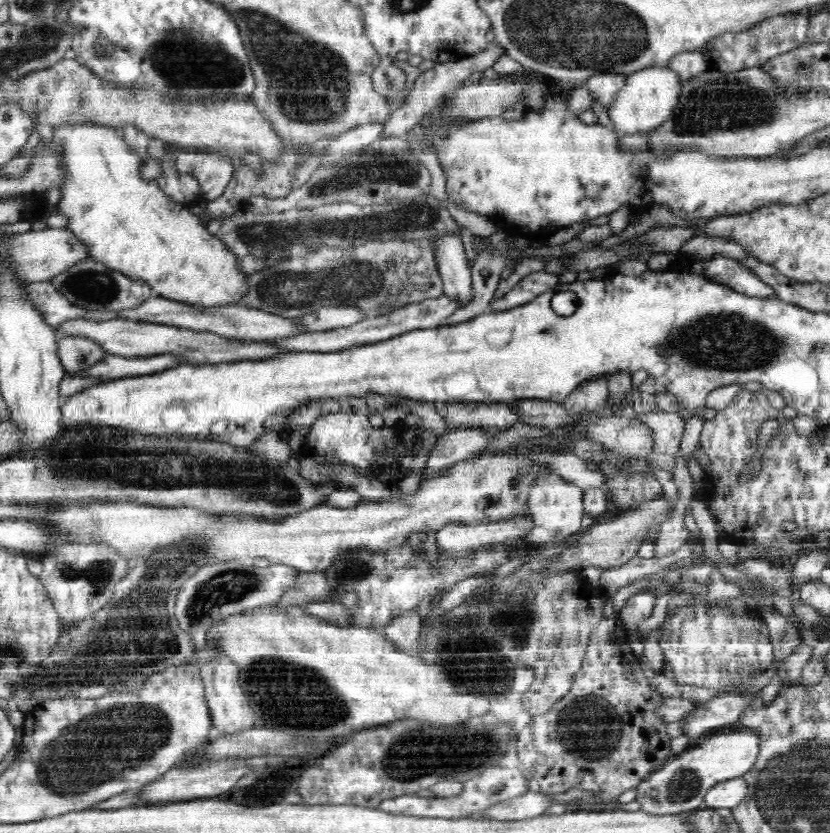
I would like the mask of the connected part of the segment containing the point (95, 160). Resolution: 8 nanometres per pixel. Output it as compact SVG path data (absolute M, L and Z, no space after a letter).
M96 123L62 124L54 129L51 140L62 153L61 199L56 206L58 214L66 217L65 228L85 244L91 258L118 269L130 279L146 281L154 297L202 307L240 305L239 300L247 293L247 282L246 275L239 271L237 256L206 230L198 216L166 195L157 181L146 181L140 177L144 159L126 146L116 127Z

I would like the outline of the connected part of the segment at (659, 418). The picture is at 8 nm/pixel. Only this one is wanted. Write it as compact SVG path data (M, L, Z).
M663 410L644 412L636 415L652 431L653 450L662 454L675 454L680 446L684 424L679 415Z

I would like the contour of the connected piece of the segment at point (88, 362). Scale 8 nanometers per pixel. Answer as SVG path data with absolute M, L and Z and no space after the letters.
M84 336L58 337L57 345L66 373L81 371L108 356L97 342Z

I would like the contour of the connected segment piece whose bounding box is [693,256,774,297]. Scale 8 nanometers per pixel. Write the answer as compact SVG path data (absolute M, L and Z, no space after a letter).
M715 256L711 259L694 262L694 271L706 273L708 279L728 285L738 291L750 296L774 297L774 289L760 281L758 275L754 275L752 269L738 263L738 259Z

